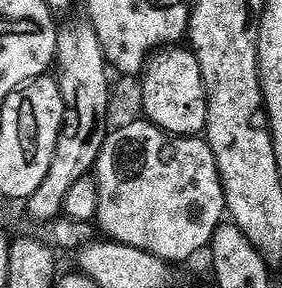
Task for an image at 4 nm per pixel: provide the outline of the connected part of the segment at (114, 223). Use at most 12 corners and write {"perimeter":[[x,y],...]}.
{"perimeter":[[146,119],[111,129],[94,220],[186,263],[225,221],[215,156]]}

